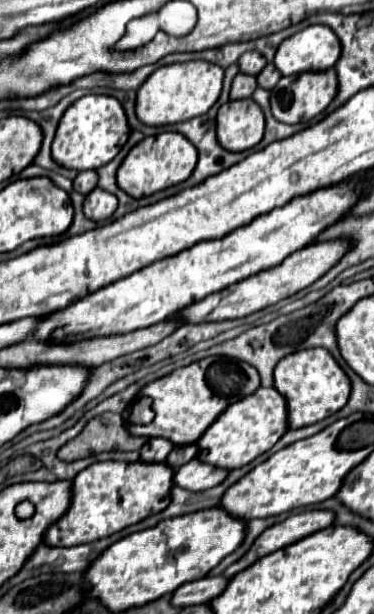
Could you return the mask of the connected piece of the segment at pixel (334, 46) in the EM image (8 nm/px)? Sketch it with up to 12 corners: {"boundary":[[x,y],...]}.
{"boundary":[[309,25],[281,41],[281,75],[331,69],[341,43]]}

